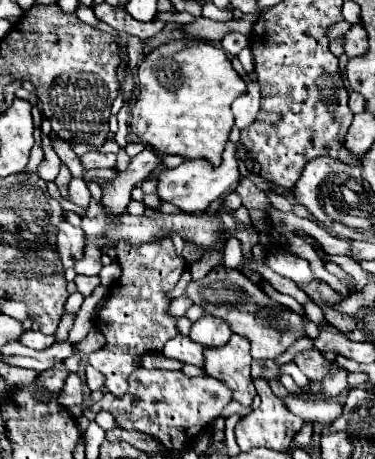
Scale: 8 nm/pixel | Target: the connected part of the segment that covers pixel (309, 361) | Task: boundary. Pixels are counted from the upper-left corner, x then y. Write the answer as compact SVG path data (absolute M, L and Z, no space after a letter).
M308 349L308 351L300 351L294 357L294 363L298 365L298 369L310 379L310 381L322 381L326 373L330 373L330 363L324 359L324 355L320 355L316 349Z

